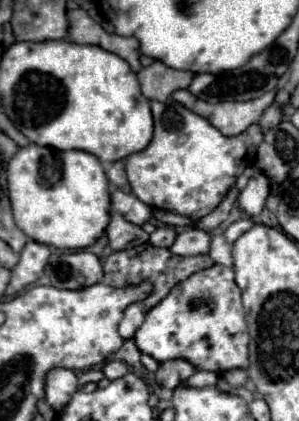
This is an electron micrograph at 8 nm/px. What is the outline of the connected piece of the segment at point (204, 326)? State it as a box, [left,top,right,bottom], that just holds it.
[134,265,250,375]

